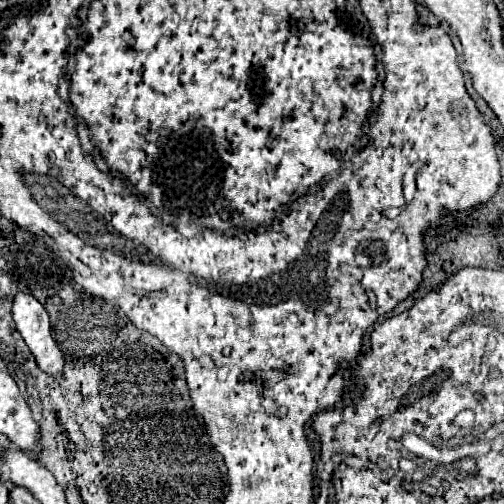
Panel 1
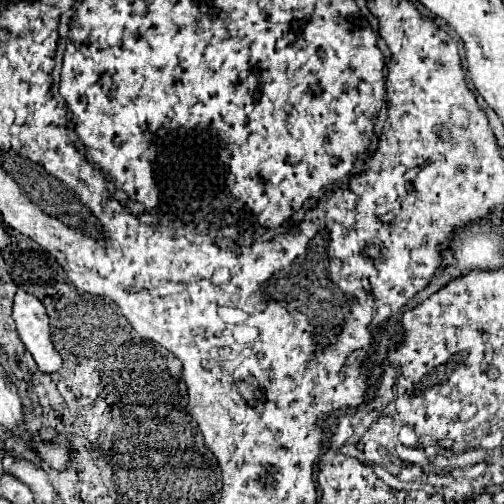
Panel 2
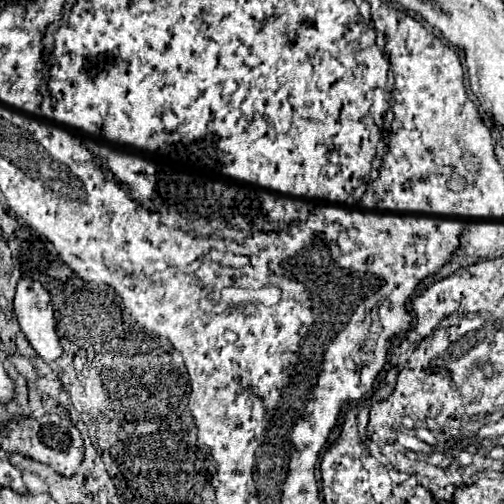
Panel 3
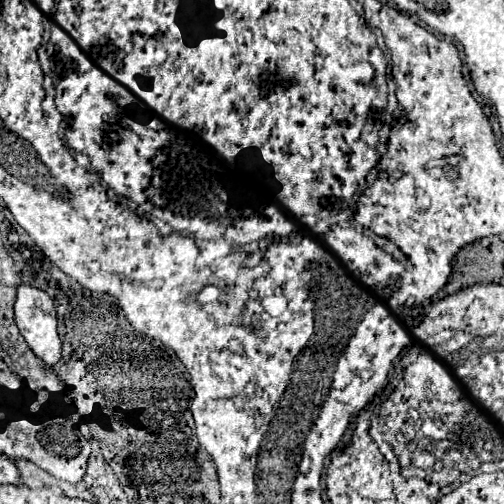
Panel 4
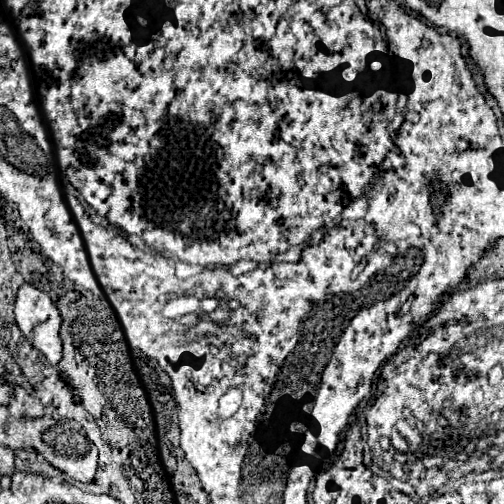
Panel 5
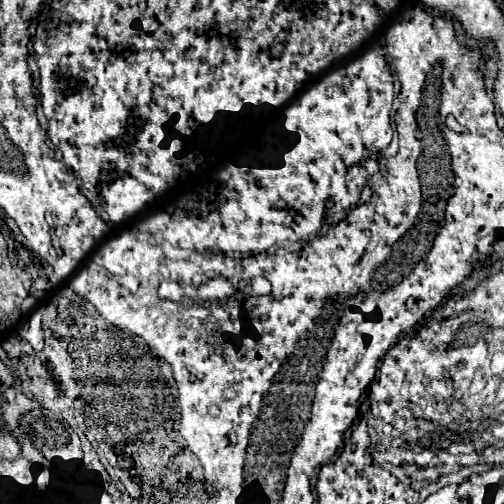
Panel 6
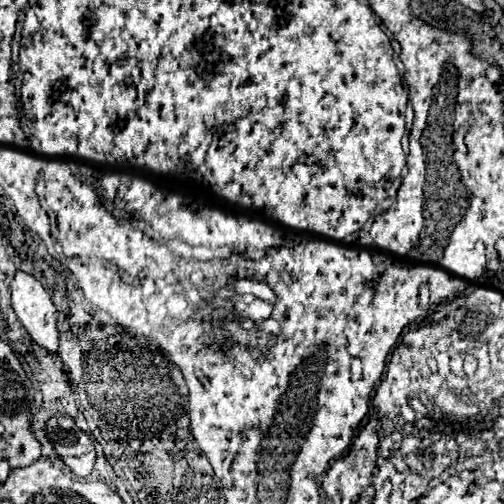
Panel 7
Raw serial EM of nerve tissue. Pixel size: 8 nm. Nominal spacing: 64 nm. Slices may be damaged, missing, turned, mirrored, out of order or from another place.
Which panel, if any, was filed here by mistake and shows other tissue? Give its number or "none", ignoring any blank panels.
none

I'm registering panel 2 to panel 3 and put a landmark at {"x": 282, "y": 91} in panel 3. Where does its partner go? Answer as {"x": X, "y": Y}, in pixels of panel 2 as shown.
{"x": 284, "y": 81}

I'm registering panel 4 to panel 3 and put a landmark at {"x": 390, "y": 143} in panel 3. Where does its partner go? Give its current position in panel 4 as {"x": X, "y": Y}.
{"x": 384, "y": 141}

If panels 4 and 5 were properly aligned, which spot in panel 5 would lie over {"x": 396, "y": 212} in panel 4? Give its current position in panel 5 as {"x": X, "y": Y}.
{"x": 400, "y": 204}

